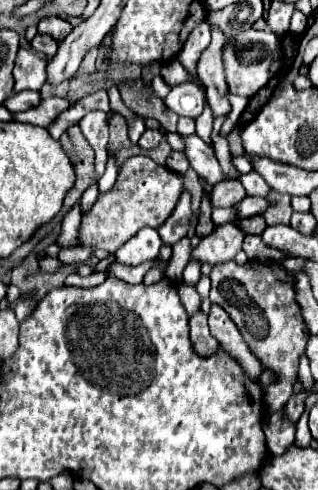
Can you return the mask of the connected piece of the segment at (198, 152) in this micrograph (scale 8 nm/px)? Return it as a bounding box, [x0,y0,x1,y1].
[184,136,228,186]

